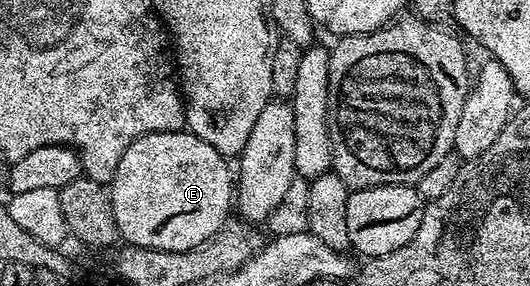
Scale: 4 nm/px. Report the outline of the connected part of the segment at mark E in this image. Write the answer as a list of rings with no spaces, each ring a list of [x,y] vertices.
[[[188,129],[179,131],[148,131],[143,137],[139,137],[127,149],[127,153],[123,153],[123,157],[119,157],[119,165],[113,174],[113,182],[108,184],[109,200],[115,209],[115,225],[119,225],[119,233],[121,239],[125,243],[130,243],[136,247],[150,247],[151,249],[163,249],[164,251],[186,251],[187,249],[195,249],[199,245],[203,245],[203,241],[210,239],[212,235],[230,218],[231,208],[235,203],[235,175],[227,164],[226,156],[220,155],[219,152],[211,145],[207,145],[207,141],[203,141],[199,137],[195,137]]]

